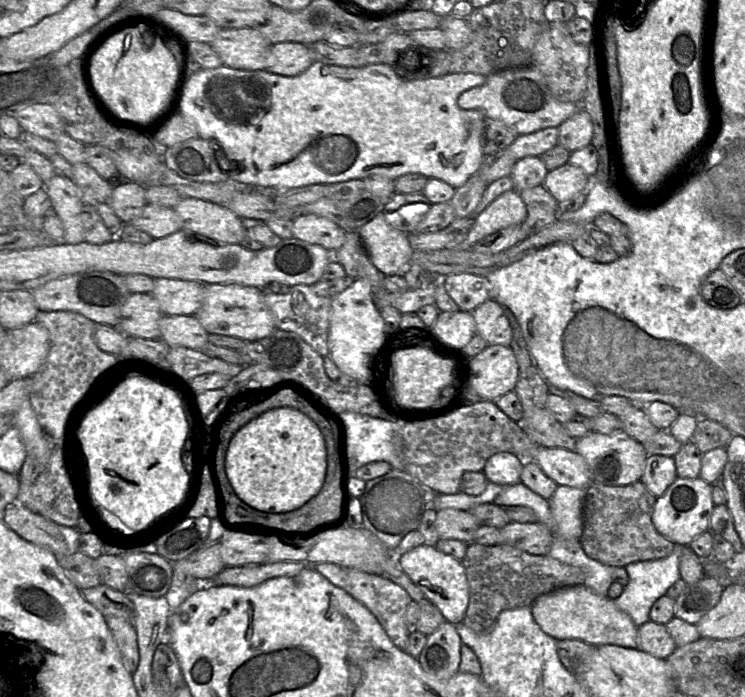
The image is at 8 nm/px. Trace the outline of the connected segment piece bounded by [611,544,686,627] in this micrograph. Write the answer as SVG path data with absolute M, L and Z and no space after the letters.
M675 545L673 552L662 559L650 561L637 561L623 567L629 582L624 587L623 593L616 599L611 599L619 609L627 613L637 627L650 620L651 607L657 599L666 595L667 590L681 577L679 572L679 561L686 546Z

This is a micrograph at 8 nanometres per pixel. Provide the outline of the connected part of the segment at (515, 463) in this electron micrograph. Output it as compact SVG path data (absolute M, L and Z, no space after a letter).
M500 452L491 456L483 468L488 481L502 486L511 486L520 482L525 460L514 453Z

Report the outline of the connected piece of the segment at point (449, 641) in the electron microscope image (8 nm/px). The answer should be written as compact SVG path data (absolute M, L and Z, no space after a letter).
M444 621L433 633L417 657L421 667L438 679L447 679L459 671L461 638L456 626Z

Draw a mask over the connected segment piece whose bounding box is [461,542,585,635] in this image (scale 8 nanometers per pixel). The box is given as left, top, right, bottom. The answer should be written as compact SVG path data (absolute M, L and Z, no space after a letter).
M468 543L465 557L461 562L468 582L468 605L461 623L483 635L492 632L502 611L530 606L543 594L562 587L582 585L585 580L585 574L579 567L562 563L550 555L532 555L508 544Z

